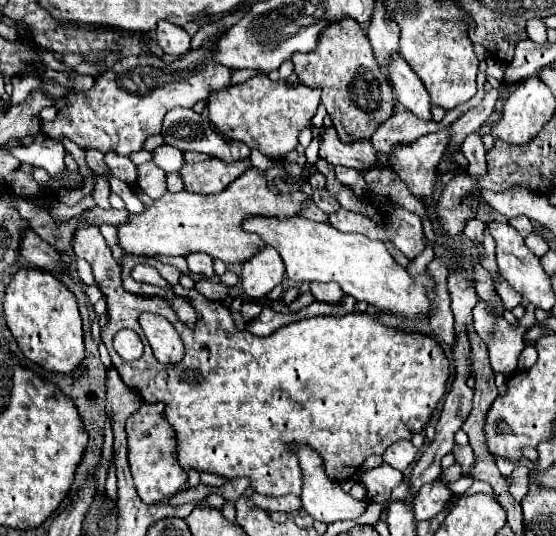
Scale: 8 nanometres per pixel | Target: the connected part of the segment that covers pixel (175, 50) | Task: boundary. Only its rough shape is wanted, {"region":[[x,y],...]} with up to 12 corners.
{"region":[[157,23],[155,39],[167,55],[187,53],[191,37],[179,25]]}

